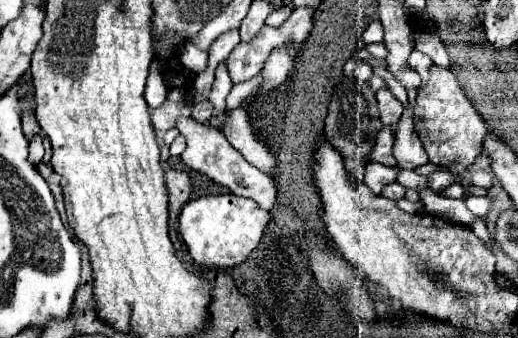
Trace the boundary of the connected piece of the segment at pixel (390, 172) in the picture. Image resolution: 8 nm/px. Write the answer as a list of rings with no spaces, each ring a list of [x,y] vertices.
[[[372,161],[368,165],[364,165],[364,175],[360,179],[350,173],[350,181],[352,183],[366,185],[376,195],[380,195],[384,183],[390,183],[394,179],[396,179],[396,169],[394,167],[384,167],[380,163],[372,163]]]

